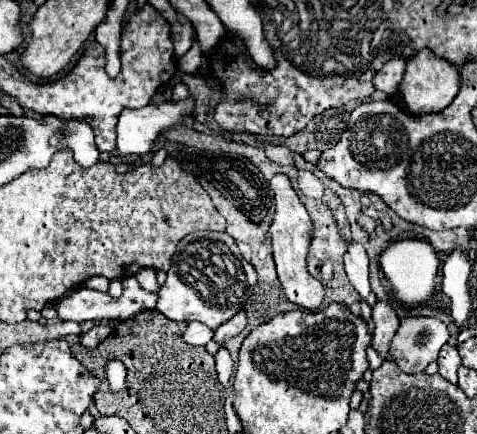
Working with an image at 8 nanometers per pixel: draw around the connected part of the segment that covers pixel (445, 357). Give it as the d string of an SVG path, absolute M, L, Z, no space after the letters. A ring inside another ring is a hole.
M445 345L441 349L441 355L439 355L437 363L439 363L439 375L445 377L447 381L451 381L453 385L457 385L457 369L461 365L461 355L459 355L457 347Z

